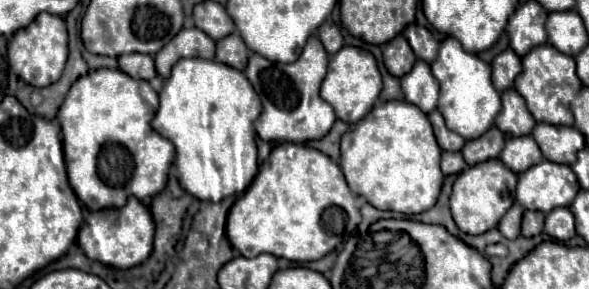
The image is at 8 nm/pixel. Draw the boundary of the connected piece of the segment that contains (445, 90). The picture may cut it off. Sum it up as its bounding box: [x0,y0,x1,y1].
[431,37,501,139]

